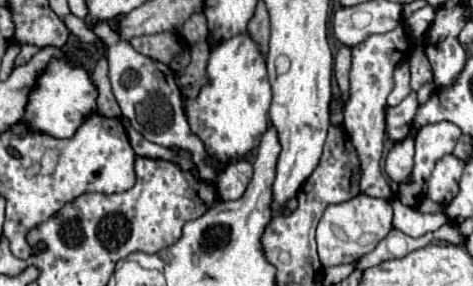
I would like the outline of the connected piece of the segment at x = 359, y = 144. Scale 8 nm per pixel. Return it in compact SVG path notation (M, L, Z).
M399 24L395 30L387 34L373 34L359 46L353 46L353 66L351 66L351 98L345 104L345 120L343 128L347 130L359 162L361 162L361 192L371 198L391 198L391 188L381 174L381 158L383 158L383 138L385 138L385 110L387 96L393 90L393 68L409 54L407 30Z

